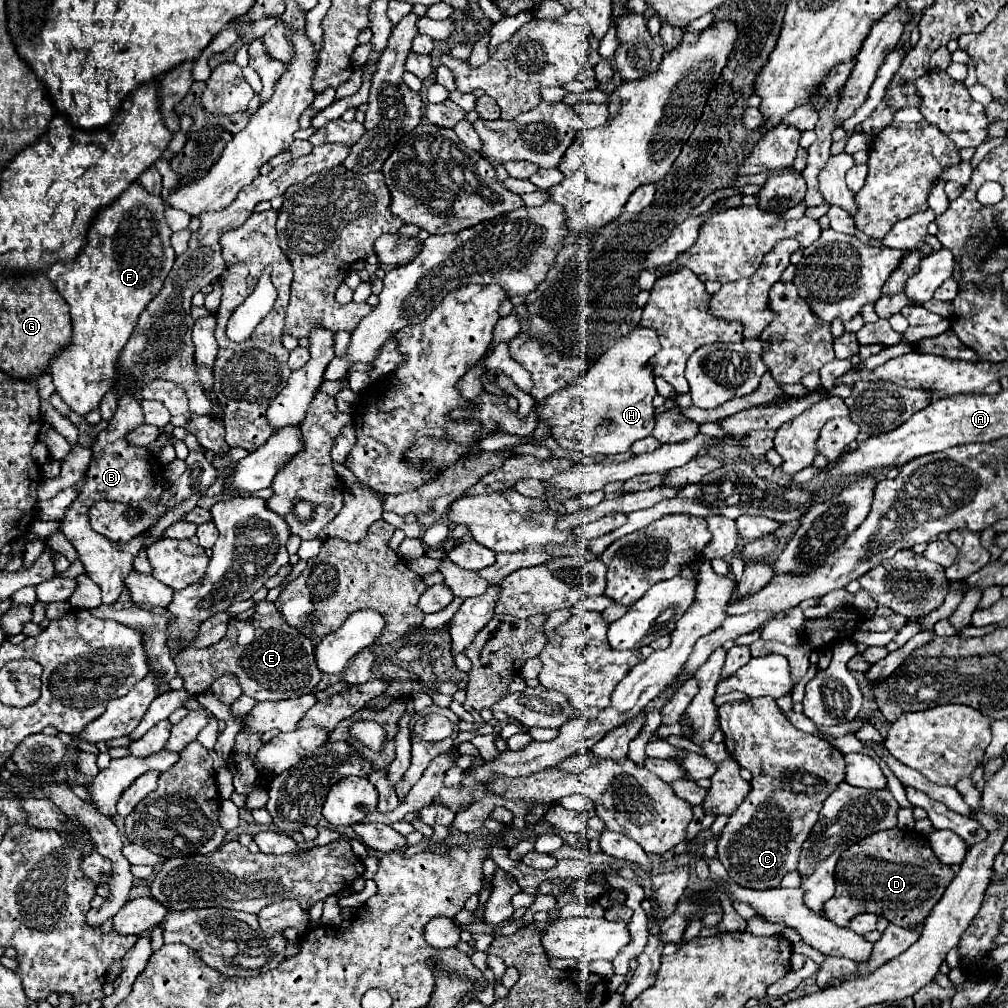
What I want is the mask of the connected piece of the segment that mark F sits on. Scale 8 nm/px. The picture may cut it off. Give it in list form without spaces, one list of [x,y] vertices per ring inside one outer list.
[[[137,181],[131,183],[127,191],[119,195],[119,199],[107,207],[107,211],[99,211],[97,219],[93,219],[87,231],[87,245],[77,255],[75,263],[67,267],[65,263],[55,263],[47,269],[49,281],[55,285],[59,295],[67,301],[73,325],[73,341],[63,351],[63,355],[51,361],[51,377],[55,385],[55,393],[71,407],[73,413],[85,417],[89,411],[97,409],[103,395],[113,389],[117,383],[117,365],[119,365],[119,351],[123,351],[139,313],[145,311],[147,303],[161,291],[173,263],[175,253],[169,243],[171,229],[163,217],[163,199],[157,195],[149,195]]]

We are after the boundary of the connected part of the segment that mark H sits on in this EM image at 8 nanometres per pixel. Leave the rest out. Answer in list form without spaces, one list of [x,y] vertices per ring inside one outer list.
[[[635,325],[607,353],[603,353],[569,387],[537,405],[537,419],[551,427],[551,437],[569,451],[625,453],[633,441],[651,435],[655,425],[653,397],[657,395],[649,359],[659,351],[653,327]]]

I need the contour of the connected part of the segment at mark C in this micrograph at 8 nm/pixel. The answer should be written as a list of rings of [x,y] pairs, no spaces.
[[[757,697],[757,699],[749,699],[749,701],[743,701],[743,703],[723,703],[719,709],[719,723],[721,723],[721,731],[725,735],[725,745],[727,745],[727,751],[731,753],[731,757],[745,769],[749,769],[753,773],[753,779],[751,779],[751,793],[747,795],[747,799],[741,803],[741,807],[735,811],[735,815],[729,817],[729,823],[725,825],[723,833],[719,835],[719,841],[717,841],[717,857],[719,861],[725,865],[727,869],[727,875],[729,879],[733,881],[755,881],[759,887],[757,889],[771,889],[771,887],[779,887],[779,881],[791,873],[791,871],[797,871],[797,863],[799,863],[799,851],[801,851],[801,845],[803,841],[807,839],[811,827],[815,825],[817,817],[819,817],[819,811],[825,803],[825,799],[837,789],[837,785],[845,779],[845,761],[843,761],[843,753],[839,749],[835,749],[829,741],[817,737],[817,735],[809,735],[805,731],[799,731],[785,715],[783,711],[777,707],[775,699],[771,697]]]

